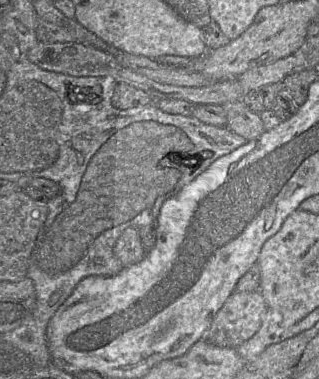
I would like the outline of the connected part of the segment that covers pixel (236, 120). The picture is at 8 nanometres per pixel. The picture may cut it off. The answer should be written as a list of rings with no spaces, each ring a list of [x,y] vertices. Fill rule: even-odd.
[[[230,101],[221,106],[226,112],[226,127],[247,141],[258,138],[266,131],[260,114],[249,110],[241,101]]]

